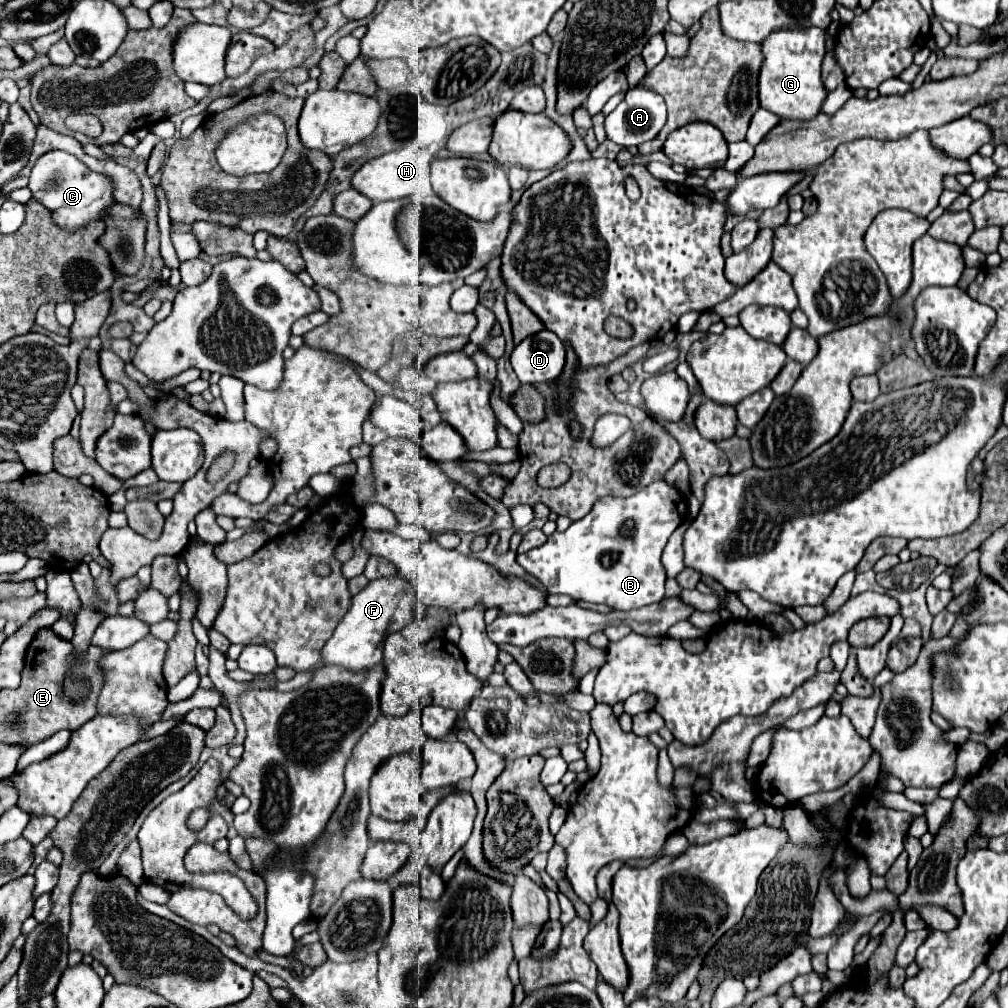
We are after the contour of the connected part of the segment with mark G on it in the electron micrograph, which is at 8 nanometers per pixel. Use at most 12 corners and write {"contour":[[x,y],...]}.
{"contour":[[782,30],[762,42],[760,108],[808,120],[828,94],[826,32]]}

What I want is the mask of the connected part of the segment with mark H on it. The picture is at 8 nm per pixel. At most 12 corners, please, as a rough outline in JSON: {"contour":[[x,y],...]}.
{"contour":[[412,148],[368,160],[352,186],[372,202],[428,188],[432,156]]}

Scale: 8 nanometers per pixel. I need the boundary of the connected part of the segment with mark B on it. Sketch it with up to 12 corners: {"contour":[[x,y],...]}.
{"contour":[[664,480],[604,496],[518,564],[548,594],[664,600],[686,512]]}

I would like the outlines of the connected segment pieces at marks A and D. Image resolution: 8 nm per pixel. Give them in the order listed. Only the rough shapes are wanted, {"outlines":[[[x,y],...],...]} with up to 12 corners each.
{"outlines":[[[634,86],[606,116],[608,140],[624,148],[656,138],[664,98]],[[550,330],[512,352],[520,382],[550,382],[564,368],[564,342]]]}

